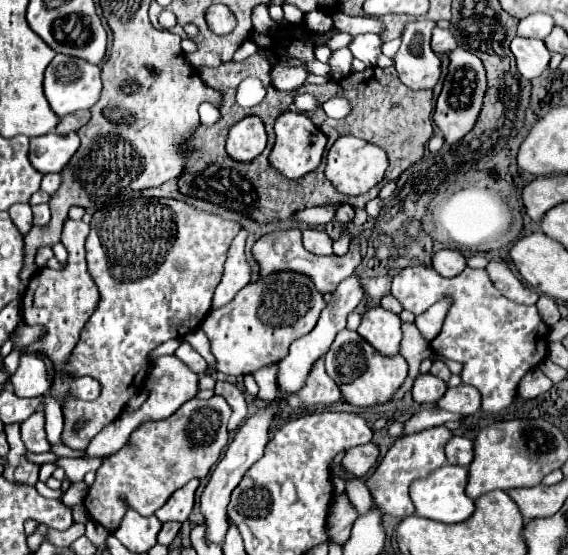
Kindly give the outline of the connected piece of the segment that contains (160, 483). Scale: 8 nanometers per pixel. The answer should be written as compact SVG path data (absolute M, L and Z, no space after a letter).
M213 395L207 401L187 401L163 421L143 423L141 429L133 431L129 445L109 455L97 471L97 479L85 497L91 519L109 531L115 531L127 509L135 509L143 517L149 517L165 505L175 489L195 477L203 479L227 445L229 417L231 407L225 397Z

